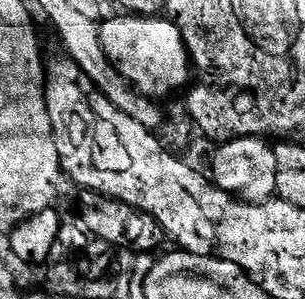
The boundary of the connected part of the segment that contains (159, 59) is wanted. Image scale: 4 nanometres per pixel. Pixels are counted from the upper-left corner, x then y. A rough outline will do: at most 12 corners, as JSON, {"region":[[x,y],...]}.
{"region":[[111,18],[107,61],[144,96],[193,78],[174,21]]}

